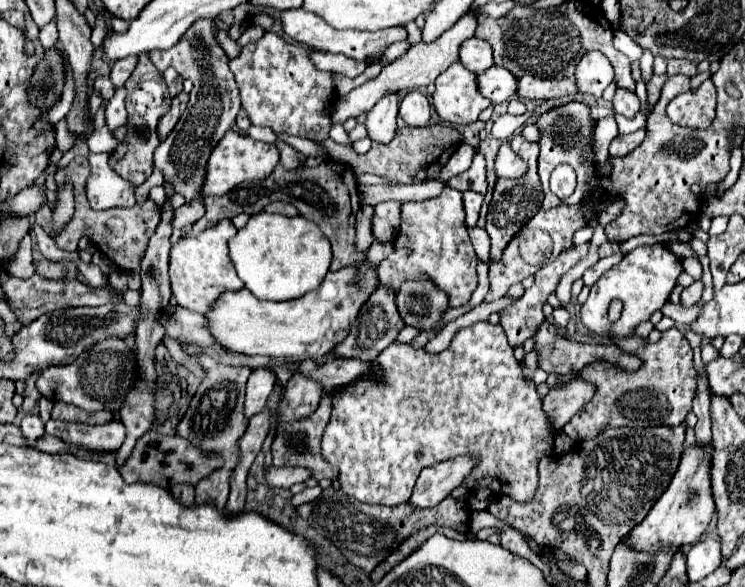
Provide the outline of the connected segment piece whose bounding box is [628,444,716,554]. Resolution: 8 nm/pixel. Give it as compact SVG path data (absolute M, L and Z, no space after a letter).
M696 444L684 450L680 466L672 478L672 484L652 506L648 516L628 536L628 542L636 546L636 550L656 554L658 548L668 544L682 546L695 544L700 540L716 510L712 500L712 490L710 490L710 458L712 458L712 446Z

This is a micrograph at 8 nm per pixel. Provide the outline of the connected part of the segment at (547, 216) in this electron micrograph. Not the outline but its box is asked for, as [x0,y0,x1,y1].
[526,204,586,258]

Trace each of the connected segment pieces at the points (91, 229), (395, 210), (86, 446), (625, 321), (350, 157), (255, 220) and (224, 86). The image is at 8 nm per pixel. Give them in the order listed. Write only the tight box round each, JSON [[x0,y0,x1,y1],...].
[[54,156,160,272],[372,202,400,242],[46,420,124,452],[580,246,682,336],[320,124,462,184],[228,212,332,302],[148,20,240,202]]

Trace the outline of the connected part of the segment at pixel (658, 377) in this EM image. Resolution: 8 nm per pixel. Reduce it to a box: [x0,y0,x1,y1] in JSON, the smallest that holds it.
[562,328,696,442]

